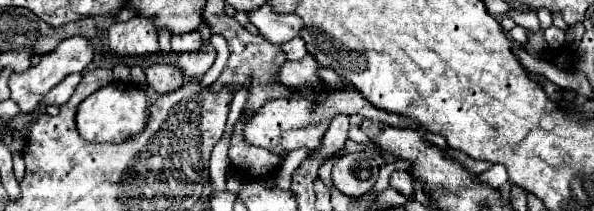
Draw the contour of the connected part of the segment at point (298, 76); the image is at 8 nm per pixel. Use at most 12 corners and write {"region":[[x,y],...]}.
{"region":[[307,53],[285,61],[279,81],[289,87],[311,87],[323,95],[317,59]]}

